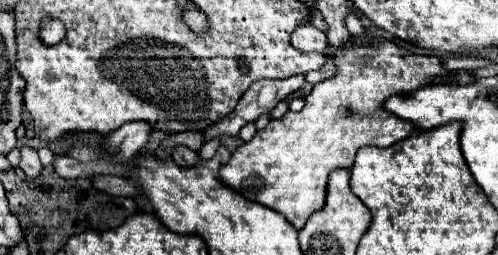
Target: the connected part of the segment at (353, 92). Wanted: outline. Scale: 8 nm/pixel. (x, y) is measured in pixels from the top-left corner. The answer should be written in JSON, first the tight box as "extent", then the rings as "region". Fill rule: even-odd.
{"extent":[220,38,446,230],"region":[[[356,38],[354,48],[338,50],[336,52],[336,64],[338,74],[330,80],[324,80],[312,88],[312,92],[306,96],[306,104],[300,112],[288,112],[282,118],[272,118],[262,130],[262,136],[256,134],[250,142],[242,144],[228,160],[226,166],[220,170],[220,182],[224,182],[228,188],[236,190],[244,198],[258,202],[266,208],[272,208],[286,216],[286,220],[300,230],[308,218],[320,210],[326,202],[326,186],[328,176],[336,168],[348,168],[354,164],[354,156],[362,146],[378,146],[388,148],[404,138],[408,138],[414,132],[414,126],[406,120],[394,118],[390,112],[382,108],[384,100],[392,94],[406,94],[412,90],[418,90],[426,84],[430,84],[430,78],[446,76],[446,70],[440,66],[440,60],[434,56],[394,56],[386,52],[384,44],[378,44],[376,40]]]}

